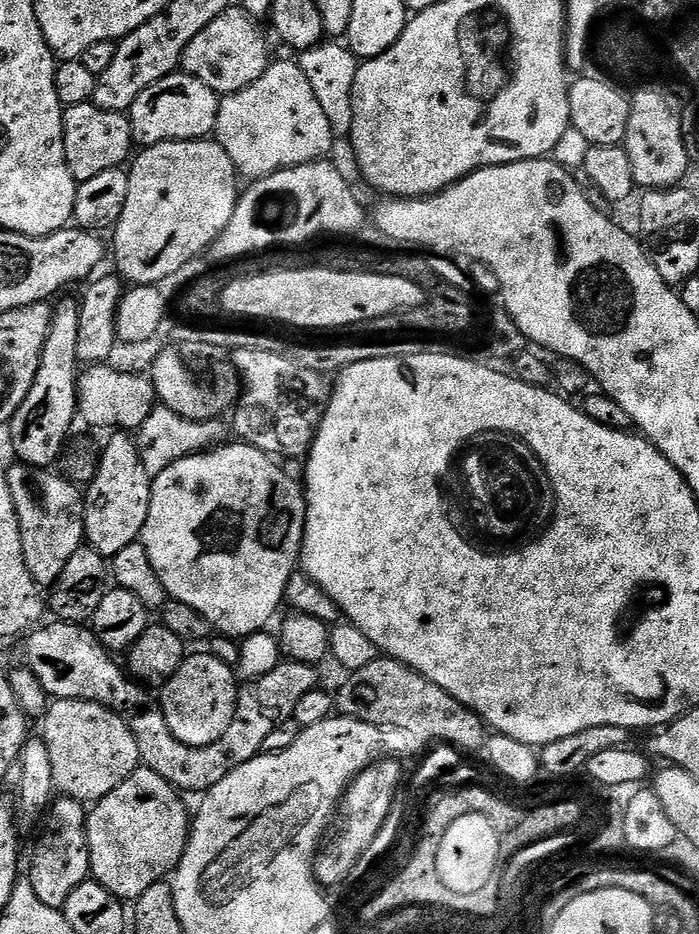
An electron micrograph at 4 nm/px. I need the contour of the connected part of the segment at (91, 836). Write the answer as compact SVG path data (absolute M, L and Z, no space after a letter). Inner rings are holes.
M143 766L137 768L118 790L110 790L106 798L95 801L88 812L88 849L92 863L91 875L107 892L112 892L121 902L135 902L150 886L171 877L180 865L188 845L190 808L183 804L181 793L166 778Z

